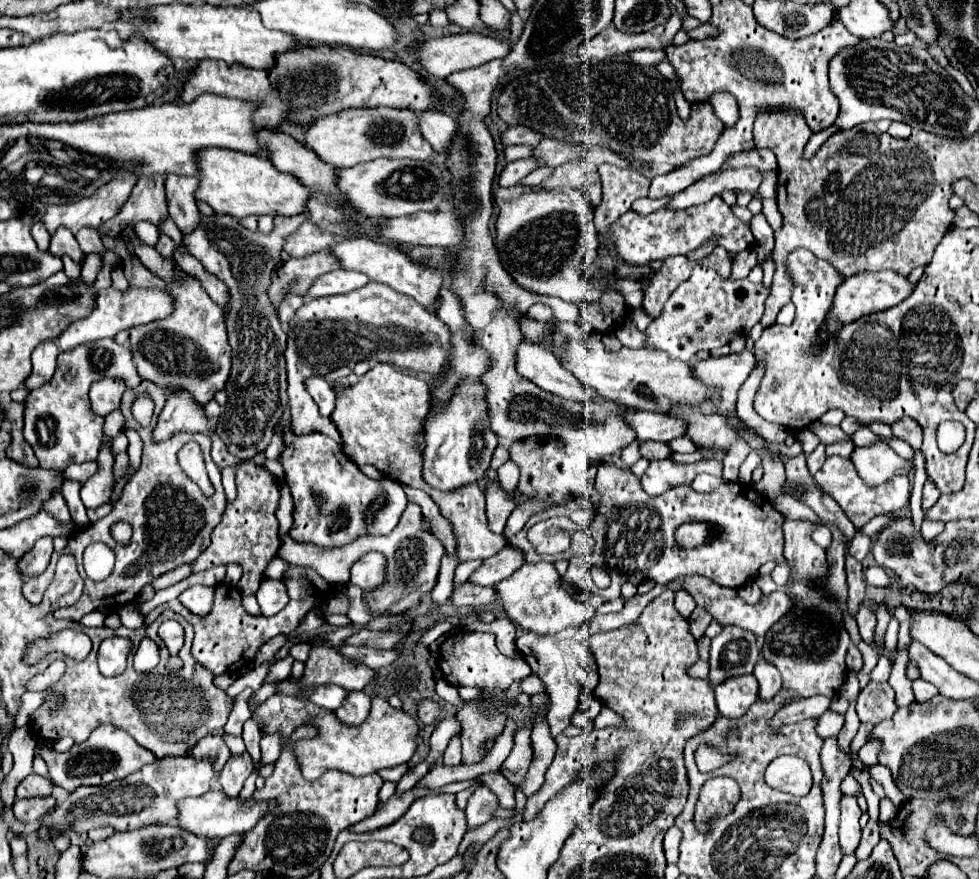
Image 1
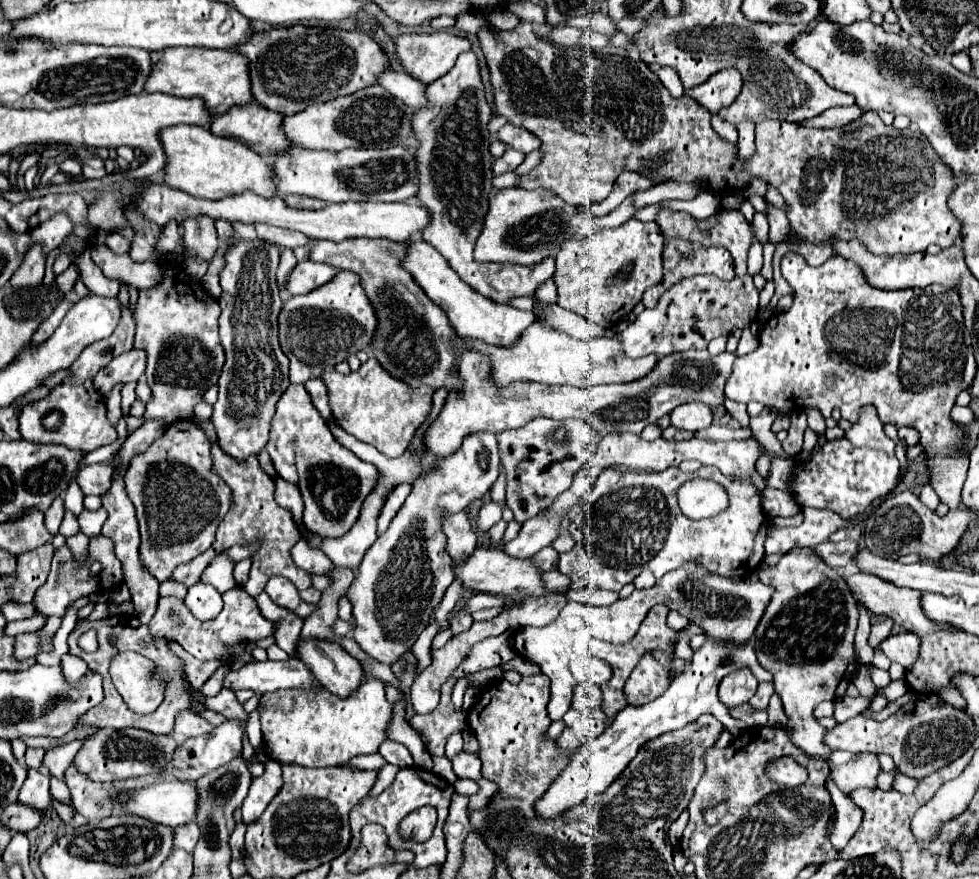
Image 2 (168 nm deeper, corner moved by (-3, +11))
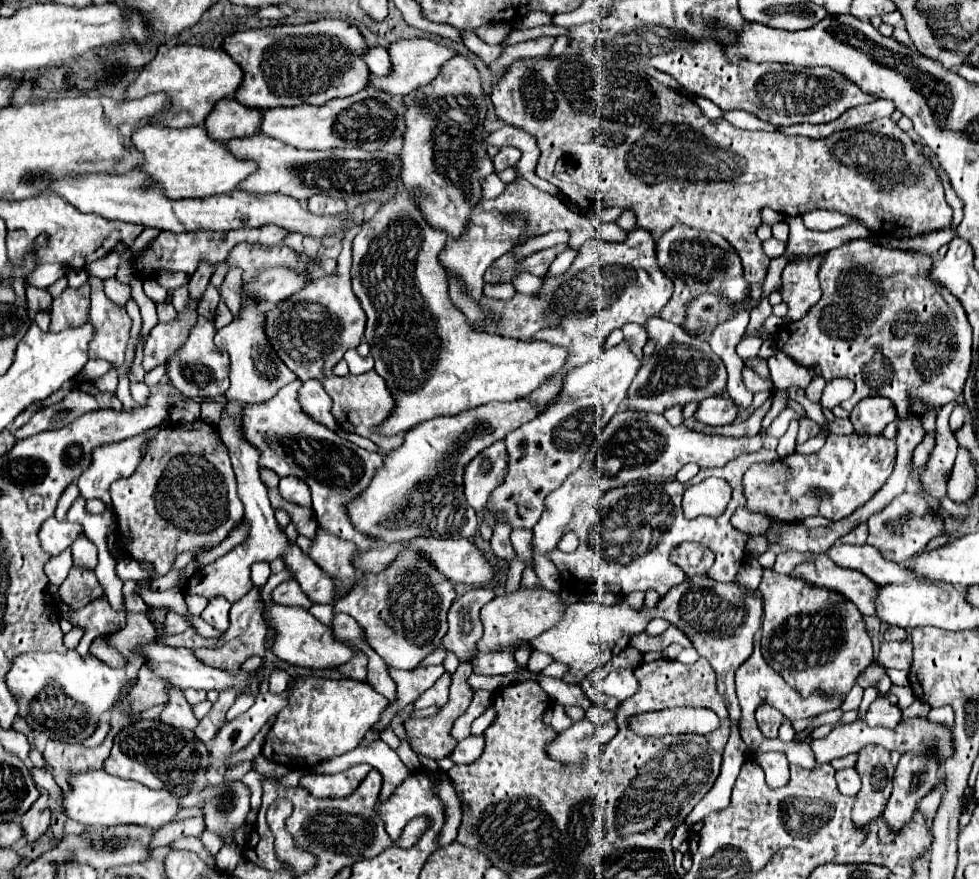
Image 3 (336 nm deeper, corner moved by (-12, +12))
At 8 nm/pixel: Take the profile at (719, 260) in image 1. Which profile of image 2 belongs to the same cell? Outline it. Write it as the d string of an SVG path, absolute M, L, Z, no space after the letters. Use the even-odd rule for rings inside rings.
M679 238L667 240L667 244L663 248L663 280L657 286L647 288L641 302L647 308L653 308L659 302L661 294L675 284L675 276L679 276L679 280L681 280L681 278L695 276L695 274L715 274L715 276L719 276L723 280L731 280L735 276L735 268L733 260L731 260L731 254L725 248L721 248L721 246L703 248L701 244L691 244L691 242L685 242L685 240L679 240Z

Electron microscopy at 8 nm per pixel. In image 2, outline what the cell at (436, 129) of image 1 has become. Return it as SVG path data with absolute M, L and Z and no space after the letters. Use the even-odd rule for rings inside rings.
M387 70L387 74L383 74L379 78L379 84L383 88L387 88L387 92L391 92L395 98L399 98L407 106L411 106L413 110L431 108L431 102L427 100L427 94L425 94L425 84L419 84L419 80L403 74L403 72Z

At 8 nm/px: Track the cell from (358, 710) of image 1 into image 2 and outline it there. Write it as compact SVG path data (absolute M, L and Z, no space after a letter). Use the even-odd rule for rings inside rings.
M301 640L299 660L303 660L311 672L319 676L323 686L339 698L349 698L363 684L365 674L361 664L337 644L323 640Z

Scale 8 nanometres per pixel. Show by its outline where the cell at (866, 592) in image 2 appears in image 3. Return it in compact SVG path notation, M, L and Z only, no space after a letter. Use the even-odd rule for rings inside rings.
M826 553L812 555L812 559L796 565L790 577L842 595L844 599L852 601L862 615L872 613L872 591L876 591L878 585L868 581L868 577L860 575L858 571L836 567Z

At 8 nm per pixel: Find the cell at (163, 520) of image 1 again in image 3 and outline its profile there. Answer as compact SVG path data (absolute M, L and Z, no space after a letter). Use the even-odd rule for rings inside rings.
M194 421L188 425L174 425L162 429L136 469L128 479L120 479L110 485L112 511L116 511L118 533L122 533L128 543L128 555L140 563L150 563L158 575L170 571L176 555L184 551L194 551L198 547L216 547L228 537L228 531L234 529L244 515L244 505L236 495L236 479L228 459L228 449L216 451L212 443L212 425L204 421Z

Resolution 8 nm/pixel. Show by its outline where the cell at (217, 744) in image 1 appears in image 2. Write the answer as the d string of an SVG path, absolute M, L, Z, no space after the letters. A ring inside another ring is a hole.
M183 712L177 716L177 722L175 722L175 732L183 734L185 738L203 736L203 734L209 734L211 730L213 730L213 724L209 724L205 718L197 716L195 712Z

